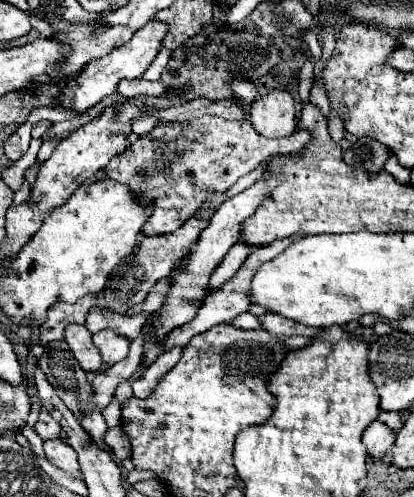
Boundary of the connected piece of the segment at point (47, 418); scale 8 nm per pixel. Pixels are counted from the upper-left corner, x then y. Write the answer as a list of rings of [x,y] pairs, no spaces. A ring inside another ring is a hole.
[[[42,407],[40,409],[40,415],[38,415],[38,421],[34,425],[34,431],[42,437],[42,439],[52,439],[52,437],[58,437],[58,433],[62,431],[60,423]]]

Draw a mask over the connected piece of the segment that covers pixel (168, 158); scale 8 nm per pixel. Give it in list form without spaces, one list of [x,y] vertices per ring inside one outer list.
[[[204,115],[200,119],[156,125],[124,153],[112,157],[104,169],[106,177],[124,183],[140,205],[152,205],[152,213],[142,227],[144,235],[164,235],[182,227],[214,193],[228,191],[240,177],[272,155],[296,153],[308,143],[308,131],[296,131],[284,139],[266,139],[252,131],[252,123],[228,121]]]

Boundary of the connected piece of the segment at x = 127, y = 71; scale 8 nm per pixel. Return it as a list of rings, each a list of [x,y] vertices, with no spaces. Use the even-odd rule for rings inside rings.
[[[148,21],[142,29],[138,29],[134,33],[134,37],[118,47],[116,51],[108,53],[106,57],[102,59],[96,59],[92,63],[88,63],[88,67],[84,67],[74,79],[66,81],[66,87],[56,95],[58,99],[58,105],[62,105],[64,109],[70,109],[74,113],[84,113],[88,111],[92,105],[96,105],[100,99],[116,93],[116,87],[118,87],[118,81],[122,79],[138,79],[142,77],[142,73],[148,69],[148,65],[154,61],[158,49],[160,49],[160,43],[166,35],[166,25],[160,23],[160,21]]]

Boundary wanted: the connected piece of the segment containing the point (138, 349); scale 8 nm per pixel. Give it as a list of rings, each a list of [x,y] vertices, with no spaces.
[[[142,335],[136,337],[130,345],[130,355],[124,361],[100,371],[94,377],[94,381],[92,381],[92,391],[94,391],[92,403],[96,405],[97,409],[104,409],[110,403],[110,399],[114,397],[114,391],[116,391],[118,383],[128,381],[130,375],[138,369],[138,361],[142,359],[142,349],[144,349],[142,341],[144,341]]]

